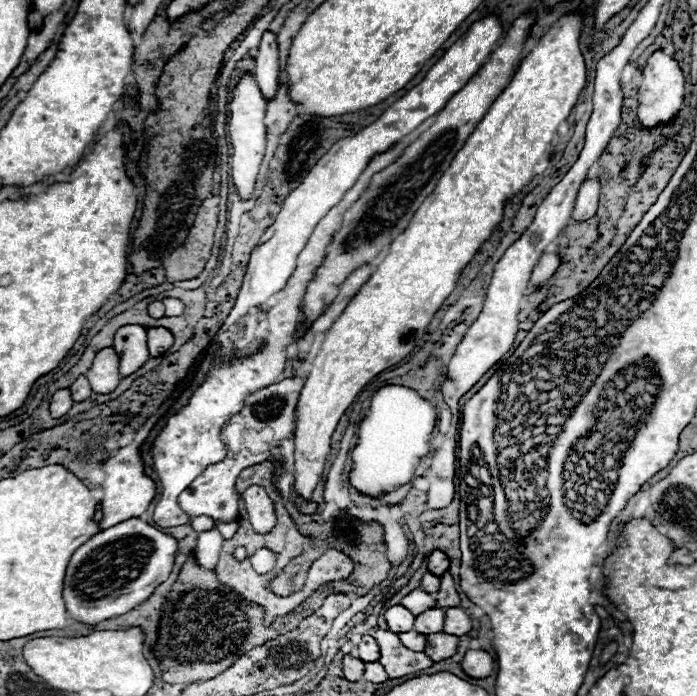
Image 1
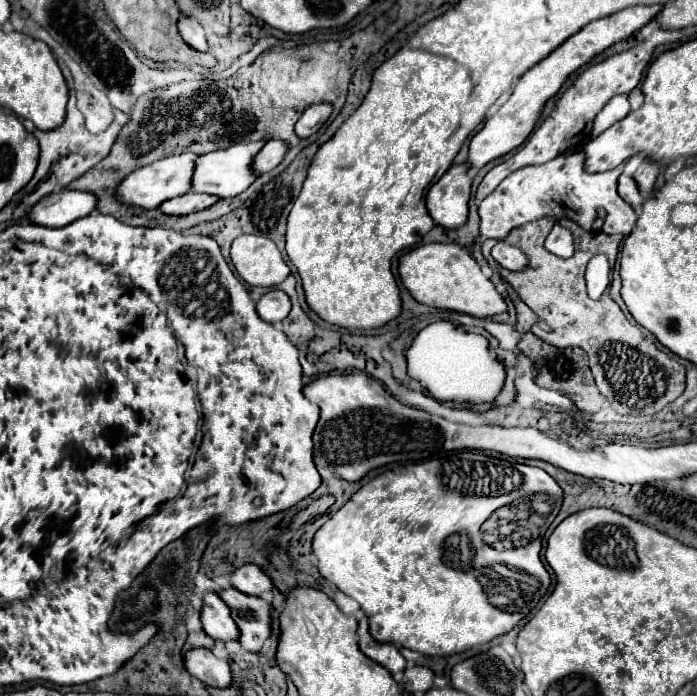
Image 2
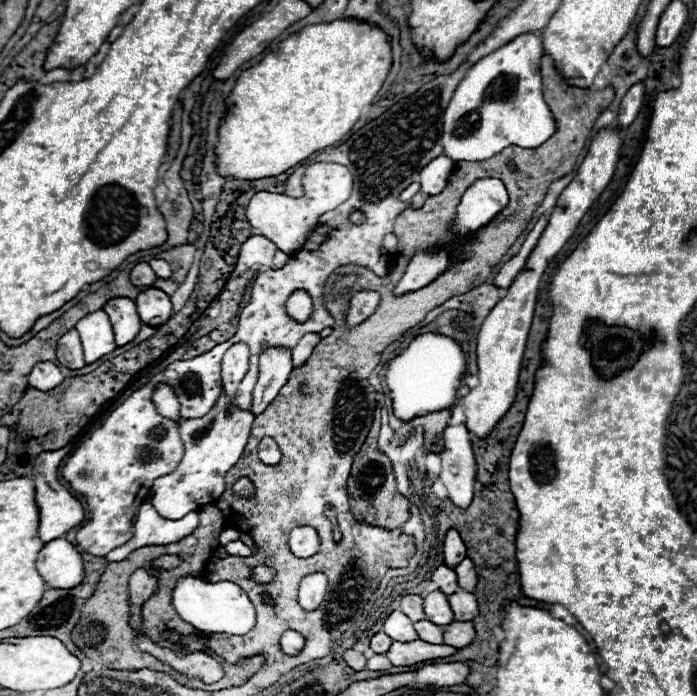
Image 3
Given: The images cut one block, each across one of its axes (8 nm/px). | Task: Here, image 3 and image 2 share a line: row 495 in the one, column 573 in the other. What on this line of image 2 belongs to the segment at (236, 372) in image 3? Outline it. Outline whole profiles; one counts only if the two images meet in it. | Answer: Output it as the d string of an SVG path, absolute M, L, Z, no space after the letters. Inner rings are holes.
M580 150L562 154L560 158L554 158L544 164L524 166L514 174L510 174L502 182L502 186L498 186L490 196L486 196L478 206L480 236L504 240L512 228L540 218L556 218L556 220L568 218L578 226L582 226L584 230L592 231L592 224L598 216L596 214L598 208L608 212L601 229L604 234L628 236L634 230L638 216L616 192L622 168L624 166L602 174L588 174L584 170L584 156Z

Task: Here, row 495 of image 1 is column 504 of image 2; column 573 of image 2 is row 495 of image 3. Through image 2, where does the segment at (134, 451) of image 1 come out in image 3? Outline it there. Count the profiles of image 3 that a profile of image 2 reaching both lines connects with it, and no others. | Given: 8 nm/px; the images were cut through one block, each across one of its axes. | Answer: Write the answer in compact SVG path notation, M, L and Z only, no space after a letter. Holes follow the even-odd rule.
M68 444L60 450L52 450L52 452L44 452L38 454L38 458L34 460L34 482L36 482L36 504L40 510L40 530L38 536L42 542L50 542L56 540L60 536L64 536L66 532L70 532L76 526L82 526L86 520L82 502L76 500L60 482L58 482L58 466L64 460L64 456L68 456L74 450L74 444Z

